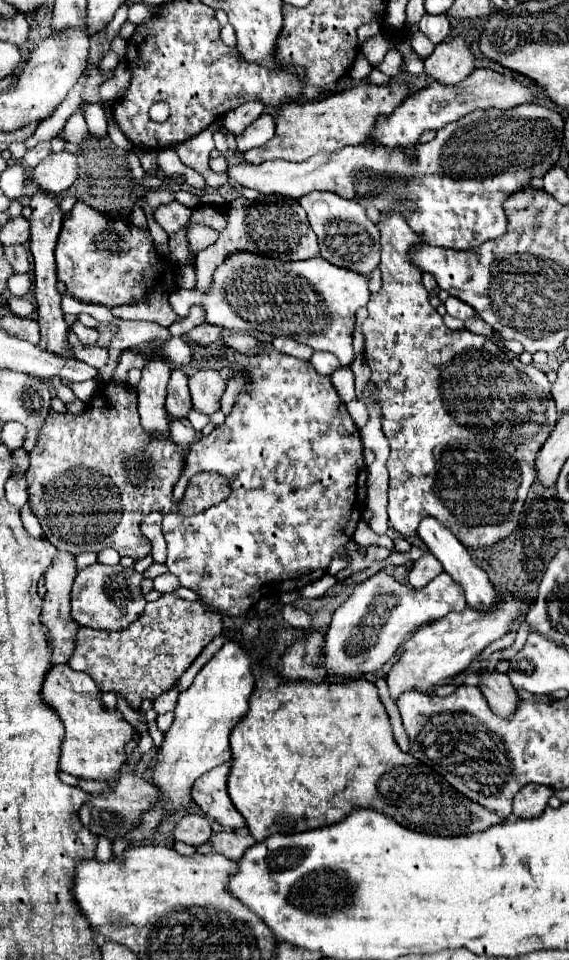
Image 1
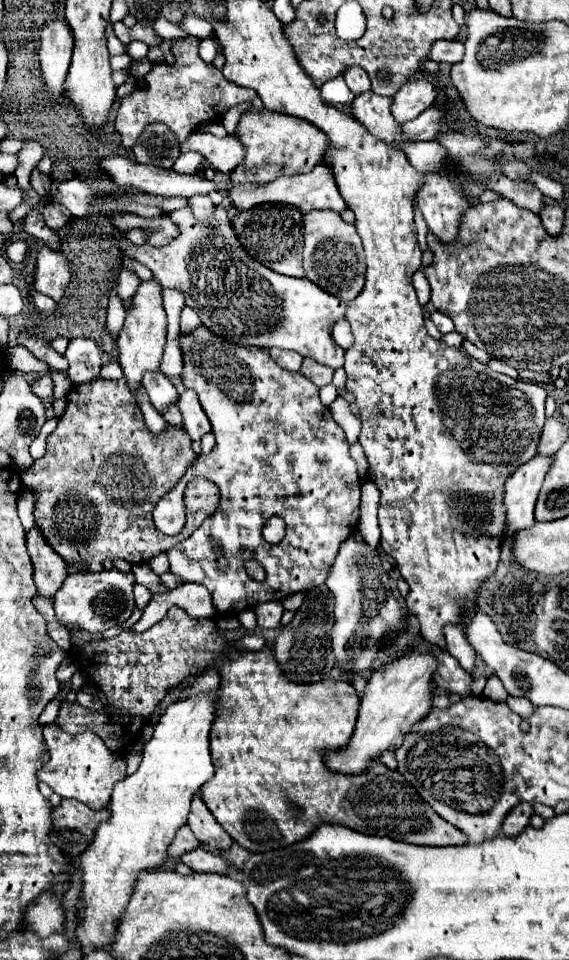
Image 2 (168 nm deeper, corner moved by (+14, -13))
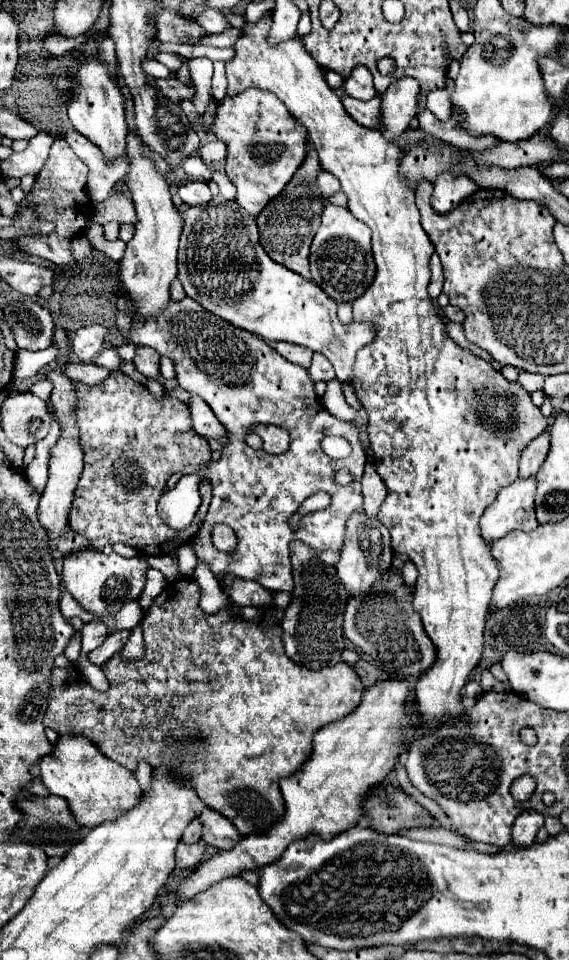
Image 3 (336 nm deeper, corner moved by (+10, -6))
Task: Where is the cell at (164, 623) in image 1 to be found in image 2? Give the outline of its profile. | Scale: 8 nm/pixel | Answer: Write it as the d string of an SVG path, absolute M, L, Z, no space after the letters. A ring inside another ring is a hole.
M172 607L156 625L152 625L144 633L122 631L112 639L90 641L82 645L78 657L80 663L84 663L84 671L88 673L88 677L106 695L106 703L110 709L96 713L78 703L62 701L54 723L70 735L94 731L108 745L108 749L117 754L128 743L127 738L134 737L135 740L139 736L129 727L130 722L124 722L122 727L122 722L111 722L110 717L128 715L150 719L170 687L180 685L188 677L202 675L208 667L218 671L222 681L216 693L216 719L210 729L210 751L216 773L208 783L202 785L200 797L210 813L216 817L216 821L228 831L228 835L252 853L264 853L302 841L310 835L312 829L322 823L338 823L360 833L390 837L414 845L448 847L464 845L468 841L464 839L462 831L456 831L450 823L444 823L444 819L440 819L440 815L436 815L432 807L428 807L428 803L424 803L420 795L416 795L414 787L398 771L388 769L380 761L372 761L370 769L364 775L338 775L326 769L322 755L328 749L344 747L352 737L356 725L360 699L356 695L356 689L348 681L322 679L310 685L294 683L284 677L274 651L268 645L264 645L260 651L240 651L218 633L214 619L194 619L180 607ZM324 795L332 795L330 801L322 799Z

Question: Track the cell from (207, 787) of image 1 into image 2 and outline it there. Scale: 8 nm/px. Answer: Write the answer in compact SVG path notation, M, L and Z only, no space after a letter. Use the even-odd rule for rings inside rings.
M200 795L192 799L192 811L188 817L188 825L194 831L196 839L212 849L230 849L232 847L232 837L224 831L224 827L212 817Z

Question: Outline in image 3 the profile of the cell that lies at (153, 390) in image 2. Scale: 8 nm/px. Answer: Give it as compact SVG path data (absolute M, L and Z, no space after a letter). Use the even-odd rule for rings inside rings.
M138 346L136 348L136 356L134 356L134 366L140 374L144 374L146 378L150 380L160 380L160 354L154 350L154 348L148 348L148 346Z

